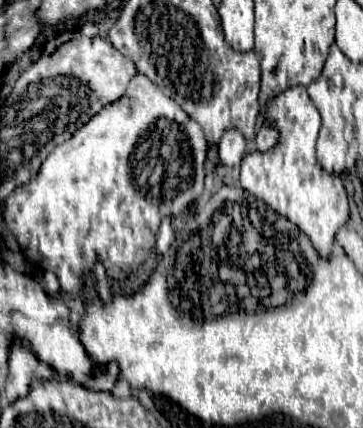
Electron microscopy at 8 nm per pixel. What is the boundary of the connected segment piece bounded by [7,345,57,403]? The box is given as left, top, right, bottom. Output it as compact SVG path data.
M13 347L9 355L9 377L7 377L7 401L13 403L21 395L27 395L31 377L37 379L55 379L57 373L51 367L45 367L29 349Z

